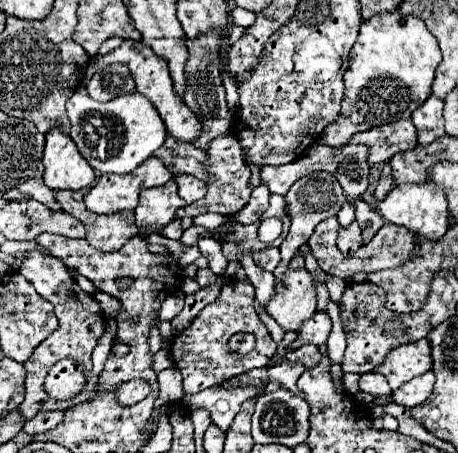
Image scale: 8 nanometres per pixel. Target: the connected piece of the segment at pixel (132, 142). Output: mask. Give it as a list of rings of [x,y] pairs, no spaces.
[[[85,88],[73,92],[67,102],[67,116],[71,120],[69,136],[77,144],[81,156],[91,168],[109,174],[129,174],[145,162],[157,148],[163,146],[167,130],[155,106],[139,92],[119,96],[109,102],[95,102],[87,96]]]

